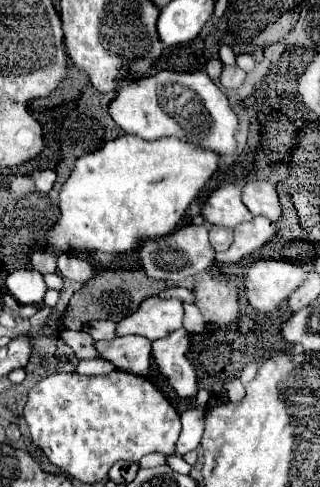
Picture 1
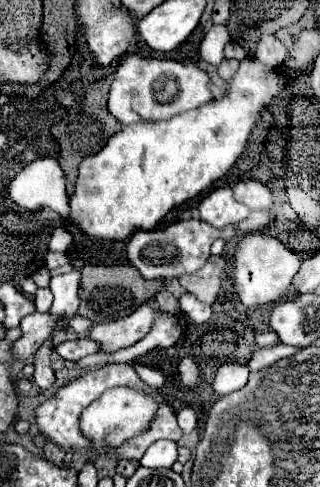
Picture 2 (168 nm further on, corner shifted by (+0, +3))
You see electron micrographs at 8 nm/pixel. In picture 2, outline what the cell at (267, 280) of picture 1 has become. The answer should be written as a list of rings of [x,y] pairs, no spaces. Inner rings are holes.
[[[253,232],[237,242],[237,248],[233,252],[233,266],[235,266],[233,278],[239,290],[237,292],[239,300],[245,306],[261,306],[277,302],[285,294],[285,290],[291,286],[291,280],[301,266],[301,260],[297,258],[297,254],[285,248],[279,238],[263,232]]]

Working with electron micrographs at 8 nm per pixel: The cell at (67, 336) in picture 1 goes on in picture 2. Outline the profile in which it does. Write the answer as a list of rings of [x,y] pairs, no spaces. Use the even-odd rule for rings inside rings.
[[[143,304],[127,318],[93,326],[89,338],[99,342],[101,352],[105,352],[105,354],[129,348],[131,344],[139,342],[143,336],[149,334],[151,324],[157,318],[157,314],[159,314],[159,310],[155,306]]]

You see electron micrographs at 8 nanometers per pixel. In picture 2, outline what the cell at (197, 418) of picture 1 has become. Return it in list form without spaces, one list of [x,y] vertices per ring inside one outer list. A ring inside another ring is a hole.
[[[159,440],[147,448],[143,458],[139,460],[145,468],[171,468],[177,460],[177,444],[171,440]]]

